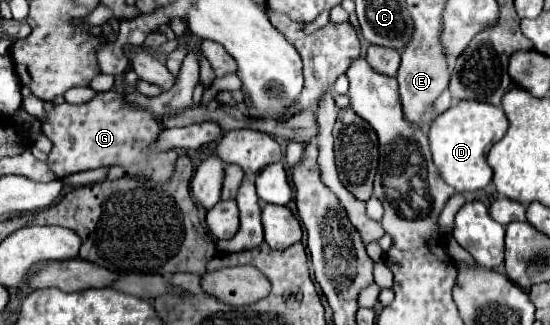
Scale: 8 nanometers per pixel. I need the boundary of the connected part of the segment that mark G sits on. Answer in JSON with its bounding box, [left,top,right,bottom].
[42,91,176,181]

